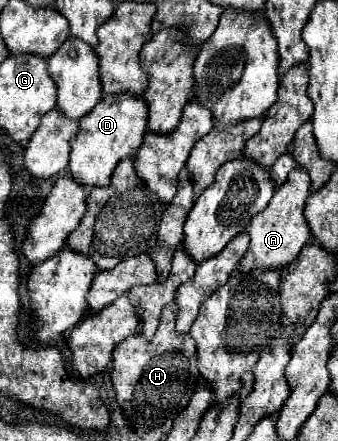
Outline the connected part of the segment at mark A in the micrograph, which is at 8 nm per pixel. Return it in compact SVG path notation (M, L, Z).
M295 168L289 174L289 180L275 190L271 204L267 204L267 208L263 212L259 212L251 218L251 224L247 226L251 242L249 242L249 250L245 252L245 256L239 262L239 268L237 268L239 274L251 274L255 270L261 270L261 272L263 270L281 270L299 256L301 248L311 240L311 230L303 216L305 200L311 194L309 186L311 186L311 180L307 180L307 174L299 172L299 168Z

